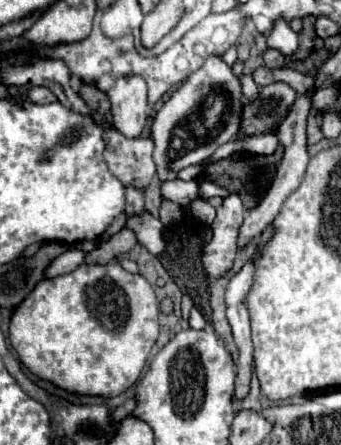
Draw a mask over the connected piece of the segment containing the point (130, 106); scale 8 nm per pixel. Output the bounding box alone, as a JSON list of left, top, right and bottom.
[107,76,151,138]

